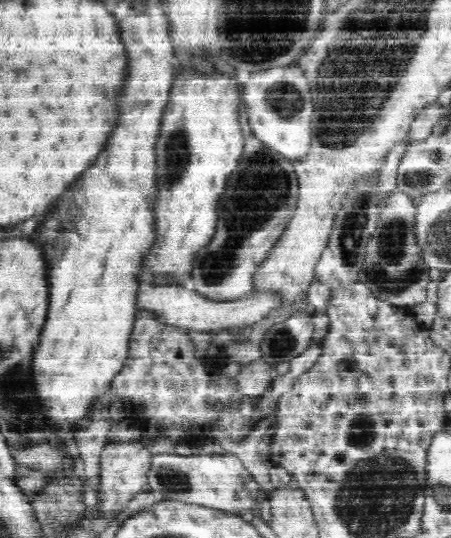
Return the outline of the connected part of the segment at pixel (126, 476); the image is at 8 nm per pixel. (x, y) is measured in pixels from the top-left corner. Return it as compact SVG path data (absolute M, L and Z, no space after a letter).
M139 435L135 439L127 441L107 442L101 452L101 473L100 473L100 505L102 515L112 510L119 513L123 510L134 494L142 491L143 485L148 483L148 473L152 466L153 453L145 445L145 439L151 439L145 435Z

